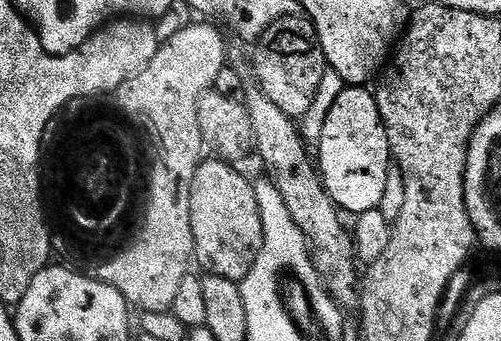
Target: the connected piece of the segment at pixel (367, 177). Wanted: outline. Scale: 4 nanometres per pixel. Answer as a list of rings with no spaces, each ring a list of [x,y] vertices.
[[[347,85],[342,89],[344,91],[332,101],[319,131],[317,166],[325,189],[340,212],[358,217],[379,209],[385,193],[385,177],[389,177],[393,160],[374,94],[366,86]]]

